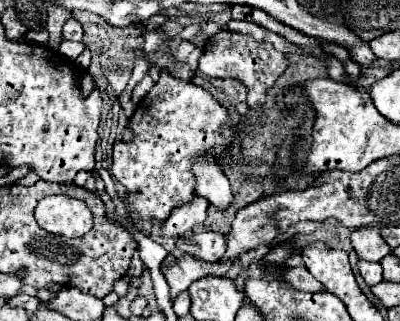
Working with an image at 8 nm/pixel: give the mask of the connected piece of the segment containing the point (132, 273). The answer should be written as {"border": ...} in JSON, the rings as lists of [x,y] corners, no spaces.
{"border":[[[136,248],[136,251],[132,257],[130,269],[124,274],[125,281],[129,281],[134,277],[139,277],[142,274],[142,261],[139,256],[139,248]]]}

